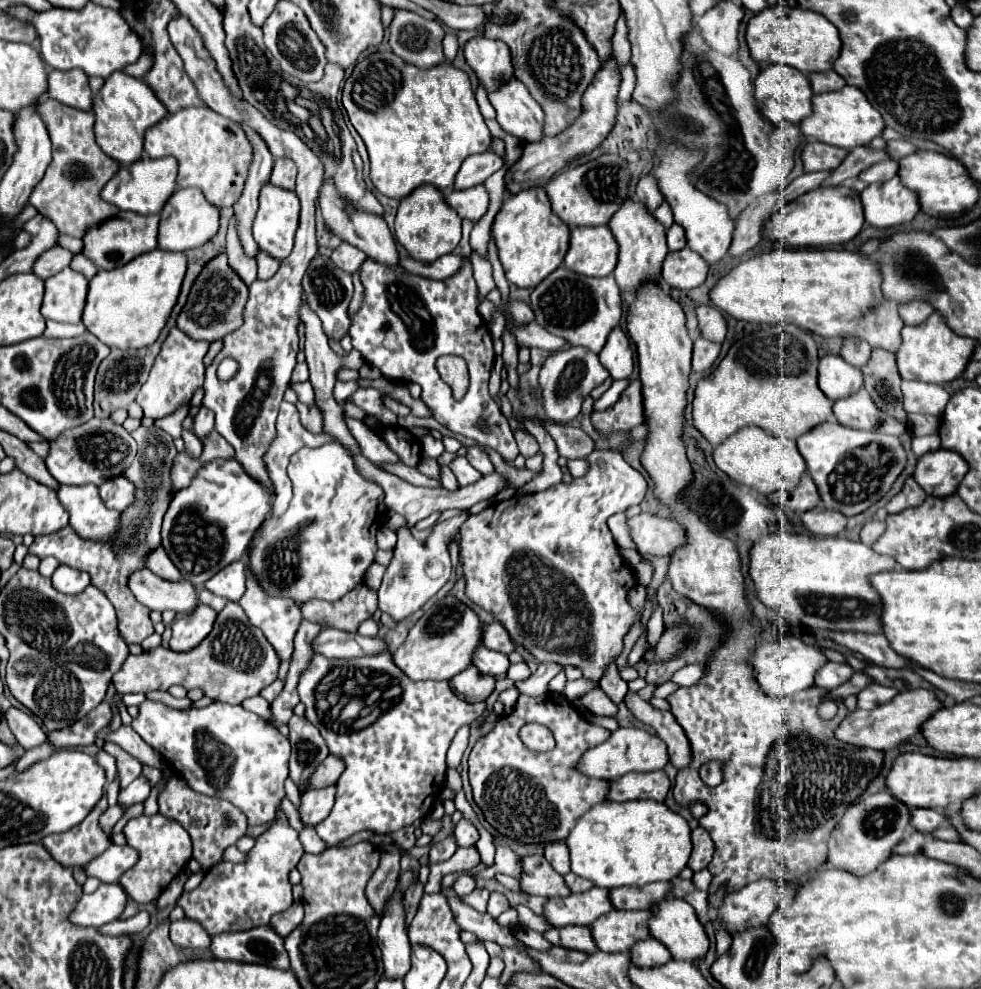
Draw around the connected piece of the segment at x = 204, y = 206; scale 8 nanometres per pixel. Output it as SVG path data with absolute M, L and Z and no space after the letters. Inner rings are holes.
M176 189L160 213L158 247L164 251L186 251L210 241L220 227L220 209L206 201L200 189Z

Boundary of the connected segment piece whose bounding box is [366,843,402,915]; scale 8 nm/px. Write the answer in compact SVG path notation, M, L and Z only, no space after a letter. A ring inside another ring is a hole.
M390 843L382 847L382 857L380 857L380 865L376 869L376 875L372 875L372 879L366 885L366 897L368 903L372 905L372 909L378 915L384 915L384 907L388 903L388 899L394 895L396 887L398 887L398 875L400 875L400 849Z

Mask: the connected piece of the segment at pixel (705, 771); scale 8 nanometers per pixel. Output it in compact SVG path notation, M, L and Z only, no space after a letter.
M708 761L706 765L700 767L700 779L708 785L708 787L716 787L722 783L722 763L720 761Z

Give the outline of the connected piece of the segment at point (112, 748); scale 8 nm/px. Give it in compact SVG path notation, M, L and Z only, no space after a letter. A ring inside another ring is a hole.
M106 743L104 745L104 751L110 753L116 759L116 765L118 765L118 771L120 771L120 787L128 787L134 779L140 777L142 763L136 761L134 757L130 757L128 753L124 753L118 745Z

